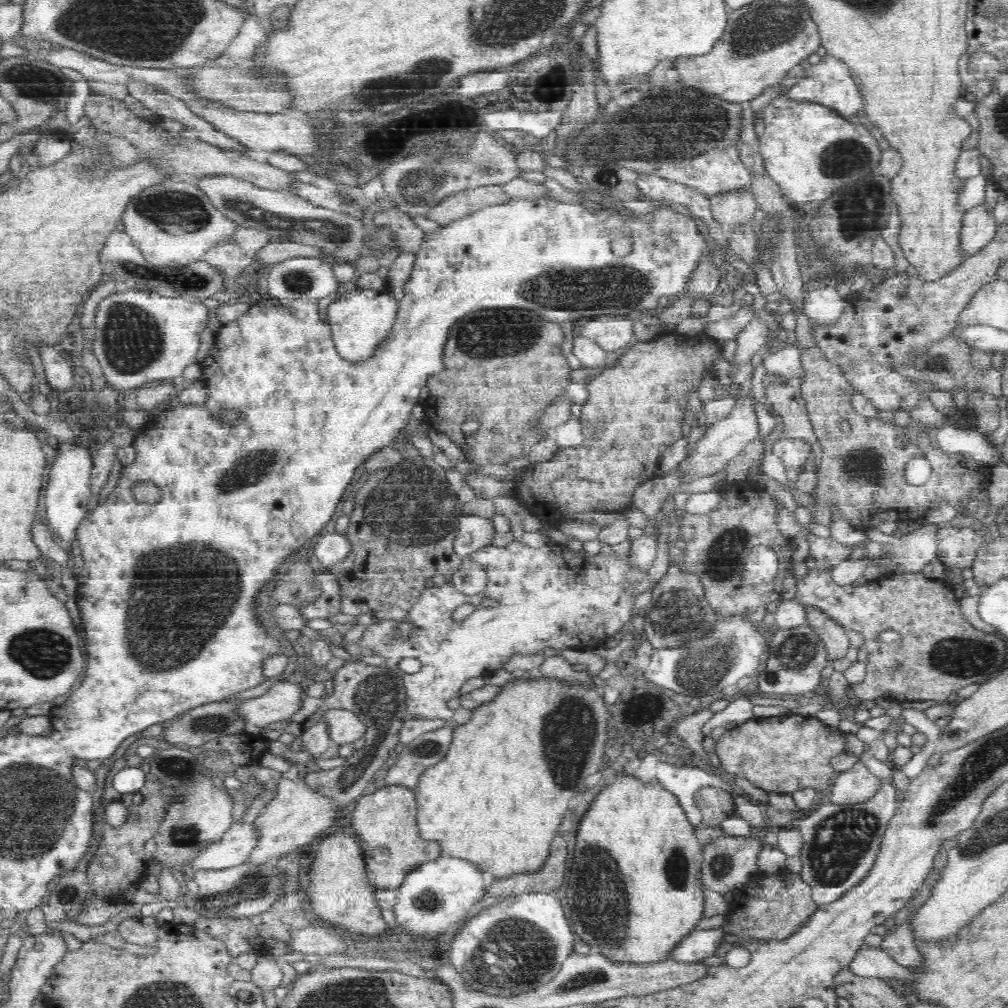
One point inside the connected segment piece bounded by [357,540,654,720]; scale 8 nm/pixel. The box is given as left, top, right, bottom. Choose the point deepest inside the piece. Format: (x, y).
(549, 597)

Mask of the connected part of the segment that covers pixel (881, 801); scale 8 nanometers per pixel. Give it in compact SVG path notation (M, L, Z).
M865 752L859 756L859 761L880 779L880 790L866 802L842 805L830 803L828 806L812 808L808 816L796 825L803 836L803 848L799 853L803 866L799 875L812 890L811 899L818 905L837 901L868 876L880 852L888 824L899 805L900 792L892 785L894 769L891 763L884 763Z

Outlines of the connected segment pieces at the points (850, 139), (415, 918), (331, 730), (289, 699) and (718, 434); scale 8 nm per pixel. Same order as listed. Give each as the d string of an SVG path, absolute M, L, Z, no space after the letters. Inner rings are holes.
M786 94L773 99L763 110L762 117L764 133L760 137L759 151L763 156L767 175L776 182L789 202L803 209L830 199L831 194L838 189L868 176L877 168L884 150L881 138L865 121L854 125L827 106L788 98Z
M440 856L434 862L426 862L409 871L404 883L397 888L394 902L398 924L415 936L436 937L454 924L462 921L466 912L480 902L486 893L482 872L460 858Z
M331 708L322 717L327 726L327 735L336 745L351 744L367 732L367 726L352 711Z
M277 681L267 688L267 692L256 698L244 699L235 711L243 720L245 734L261 732L264 726L290 718L300 710L305 691L299 683Z
M752 363L744 365L740 368L735 382L741 387L741 396L736 399L736 405L734 406L732 412L712 425L705 435L696 441L693 449L689 452L688 456L679 464L678 466L678 477L682 479L682 482L691 483L695 480L699 480L704 477L713 476L725 470L726 464L738 456L746 444L752 442L758 434L758 419L756 416L756 410L754 407L754 394L752 393L752 378L753 378L754 368Z

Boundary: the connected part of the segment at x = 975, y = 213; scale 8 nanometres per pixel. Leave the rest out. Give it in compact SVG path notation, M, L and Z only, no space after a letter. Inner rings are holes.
M984 203L965 212L960 230L960 251L964 260L984 248L996 234L996 219Z

